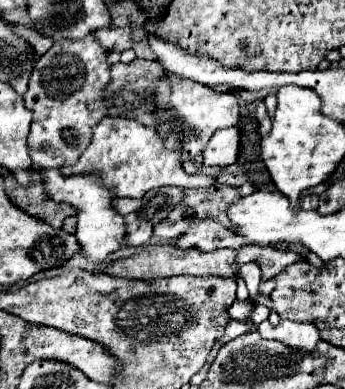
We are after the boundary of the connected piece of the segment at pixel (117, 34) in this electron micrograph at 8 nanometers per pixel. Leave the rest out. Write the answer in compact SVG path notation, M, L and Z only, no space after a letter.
M109 26L109 28L101 28L99 32L95 32L97 40L109 50L109 52L123 52L133 48L133 40L131 40L131 28L117 28L117 26Z

